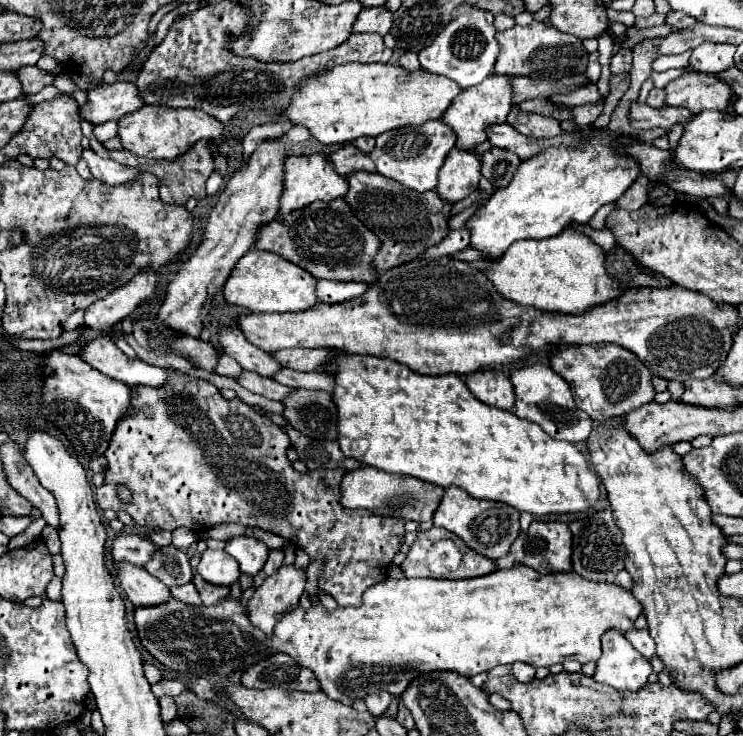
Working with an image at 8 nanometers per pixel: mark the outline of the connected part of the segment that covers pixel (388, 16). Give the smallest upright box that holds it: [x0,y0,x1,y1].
[353,6,393,36]

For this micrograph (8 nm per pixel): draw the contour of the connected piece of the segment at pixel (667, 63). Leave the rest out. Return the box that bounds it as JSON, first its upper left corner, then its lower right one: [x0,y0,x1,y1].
[652,49,692,72]

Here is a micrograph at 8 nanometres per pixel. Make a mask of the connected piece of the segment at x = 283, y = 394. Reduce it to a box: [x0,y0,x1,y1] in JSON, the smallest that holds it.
[237,370,293,402]

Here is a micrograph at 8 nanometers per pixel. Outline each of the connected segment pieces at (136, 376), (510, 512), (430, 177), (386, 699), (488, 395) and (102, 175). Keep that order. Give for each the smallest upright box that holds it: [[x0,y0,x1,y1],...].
[[79,336,169,388],[433,486,519,560],[369,120,455,192],[365,692,393,716],[465,368,515,410],[81,148,141,186]]

